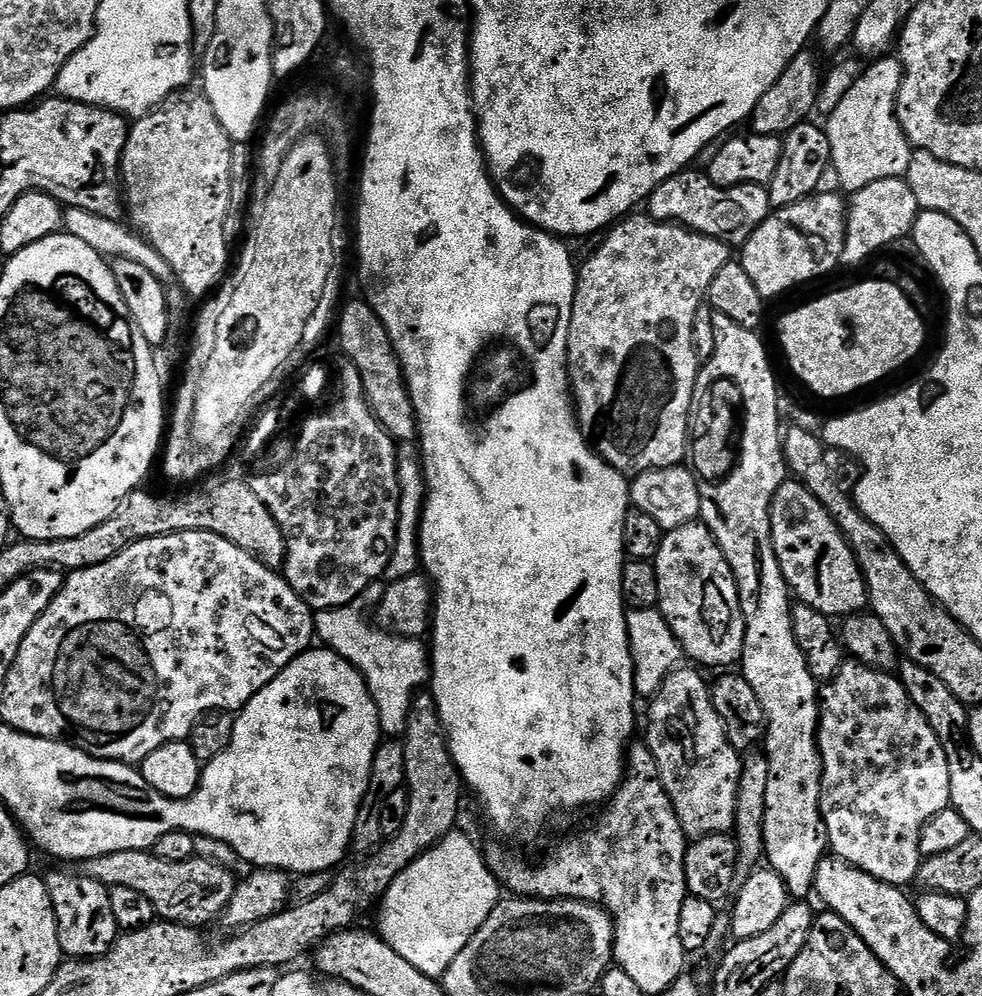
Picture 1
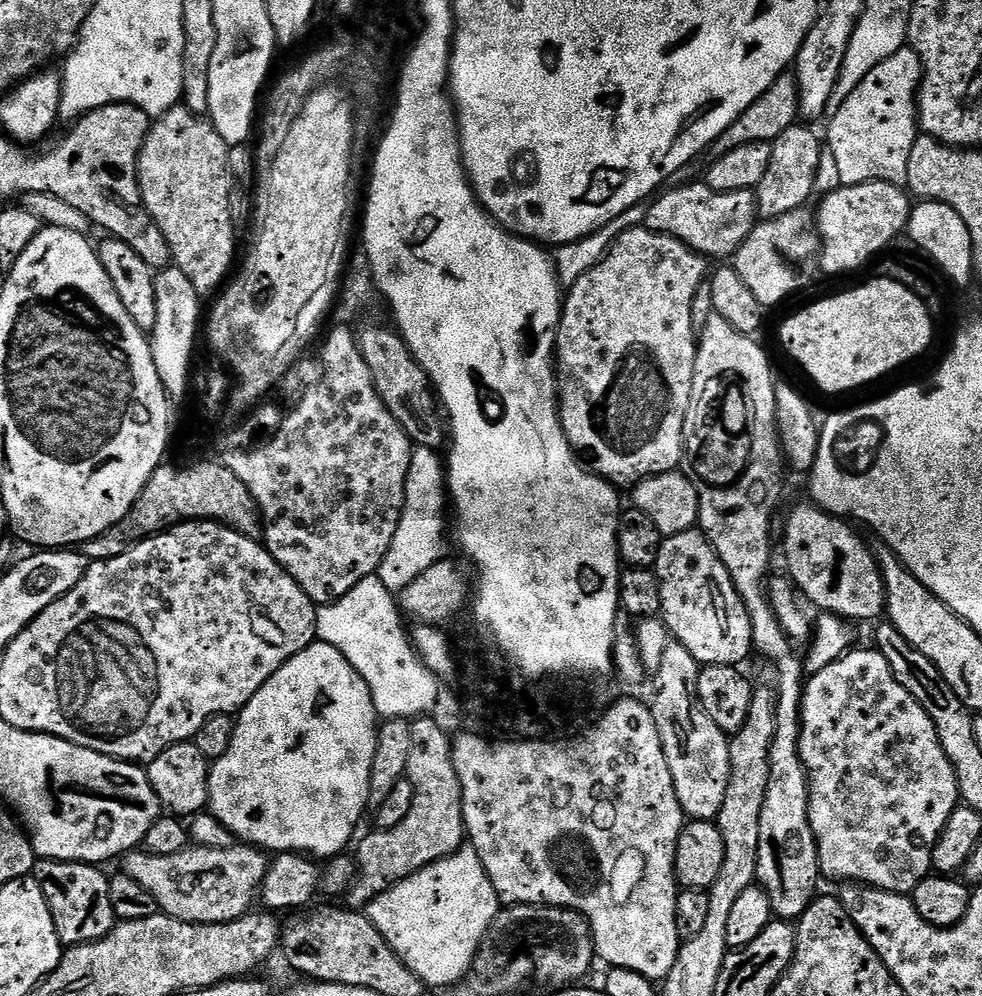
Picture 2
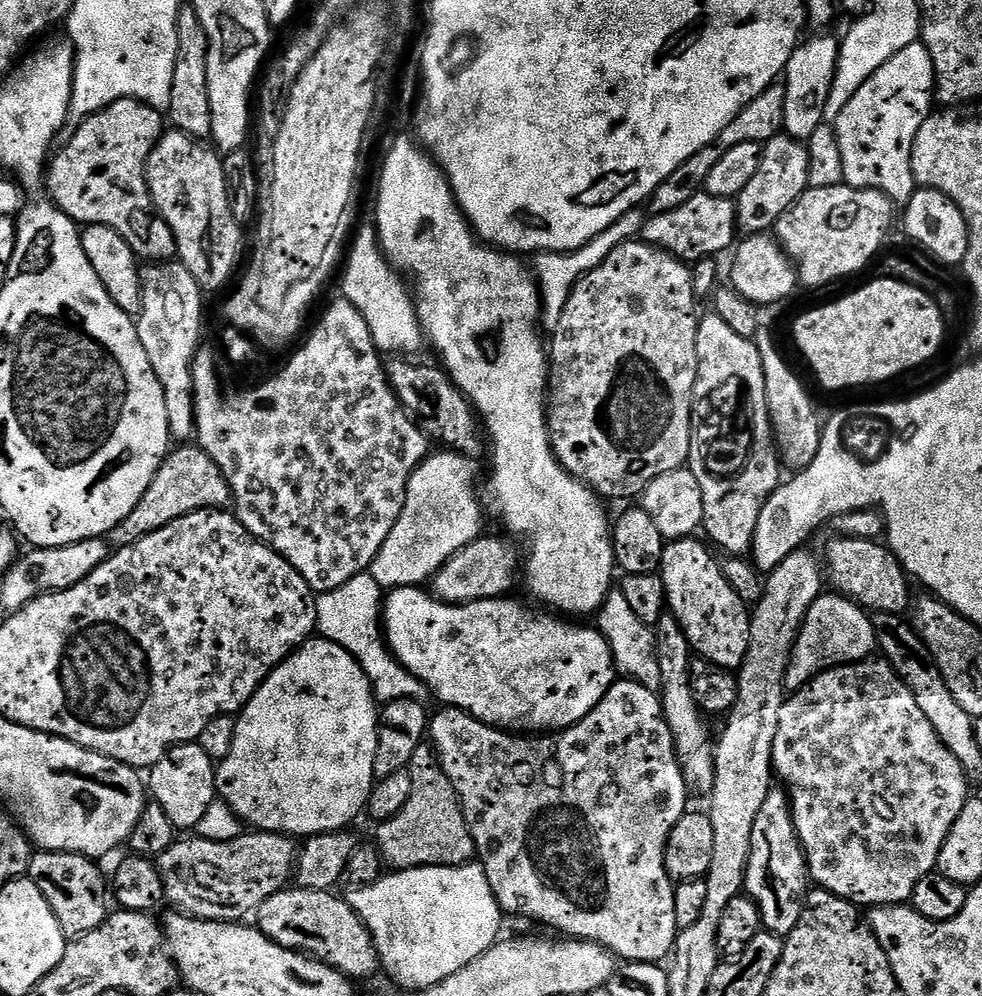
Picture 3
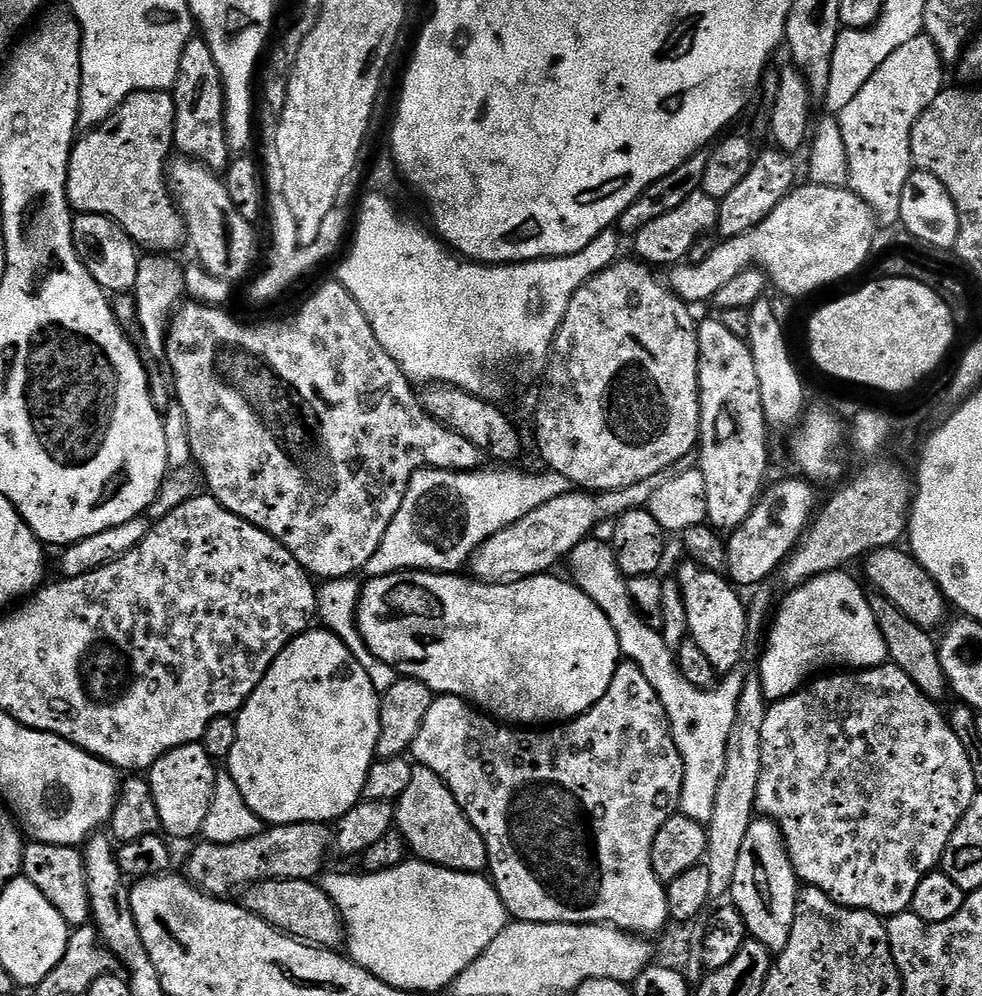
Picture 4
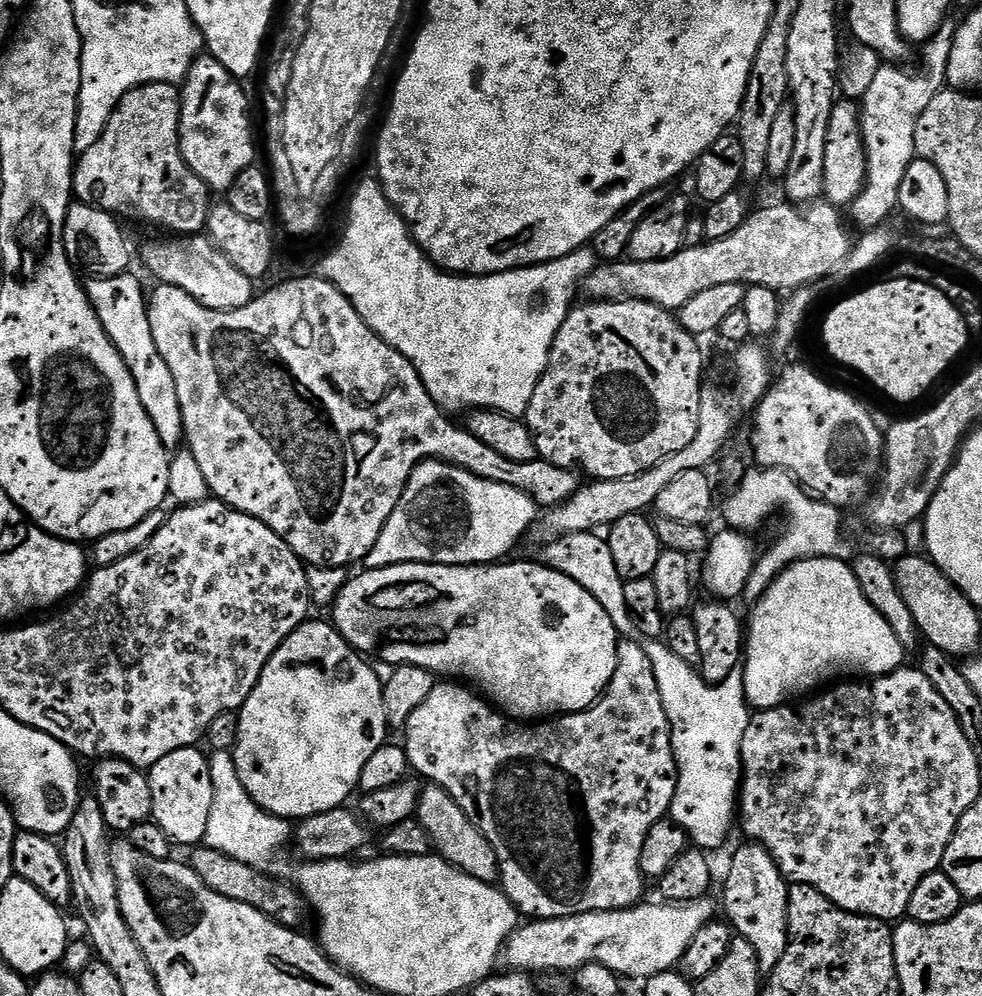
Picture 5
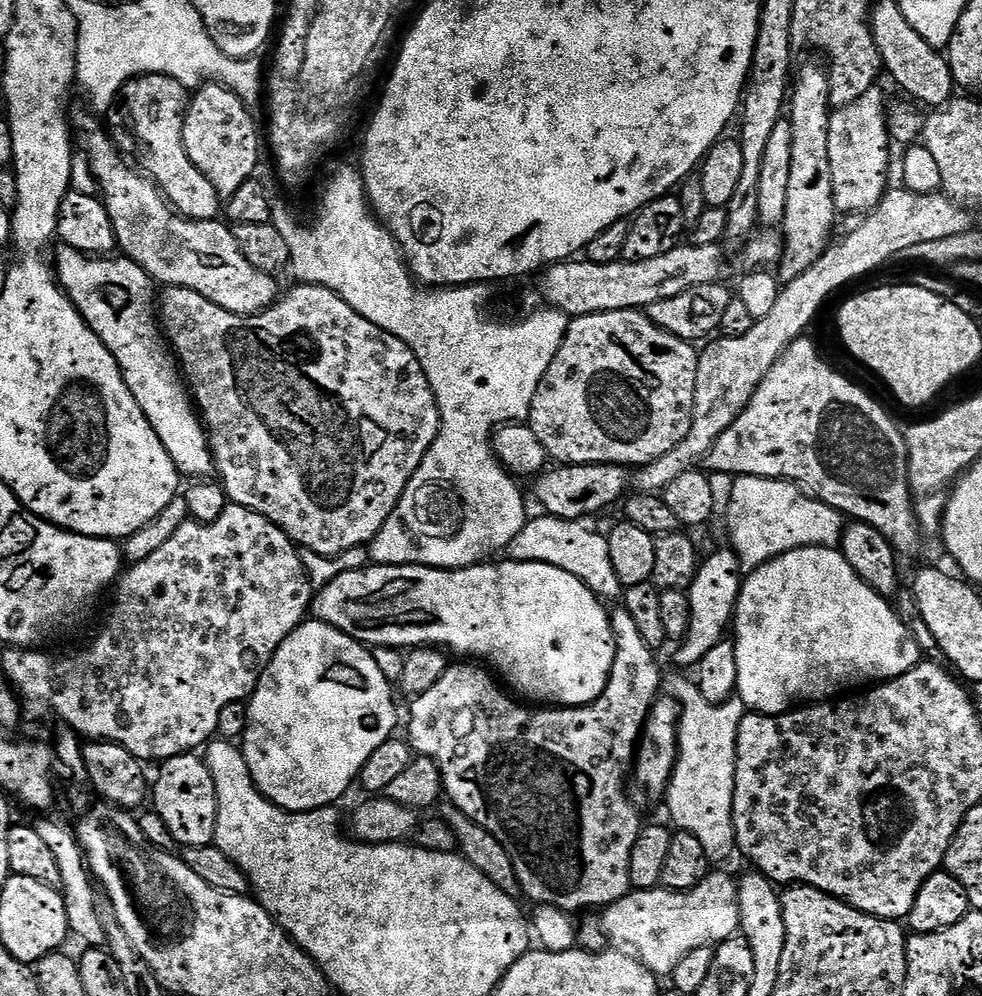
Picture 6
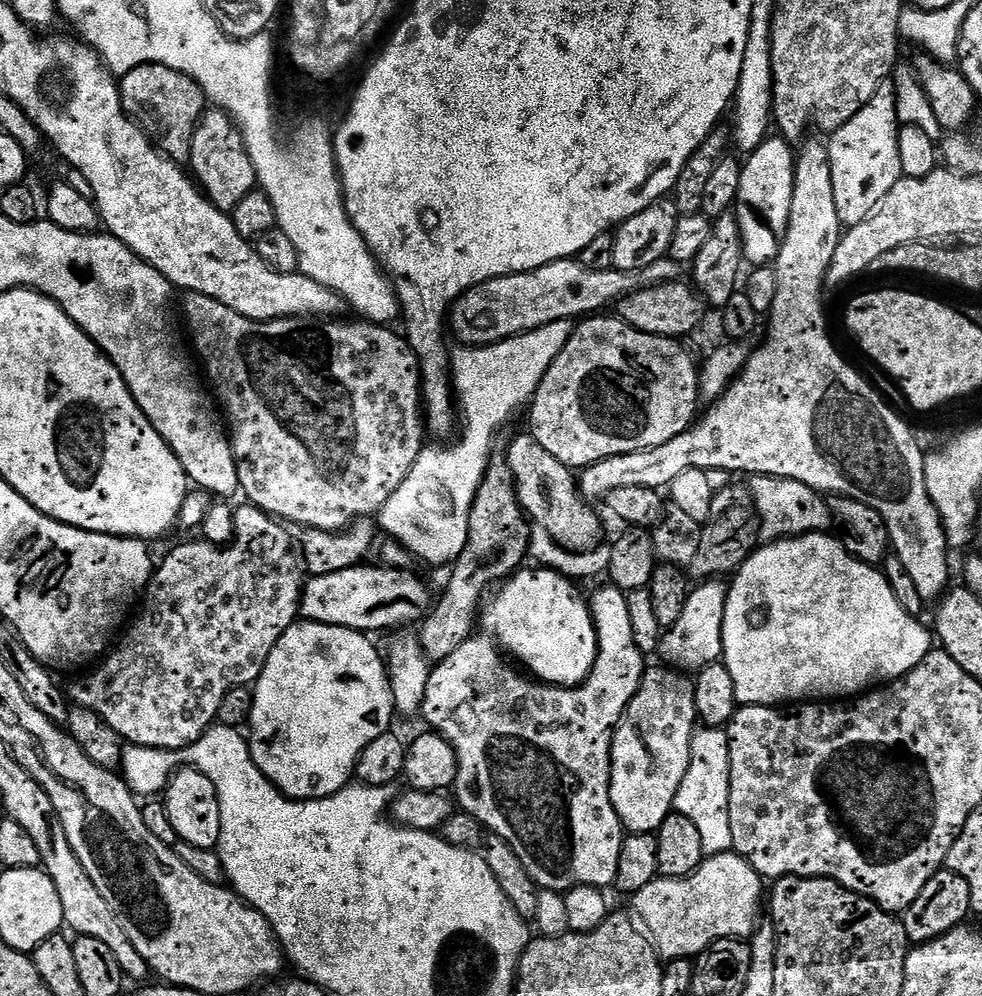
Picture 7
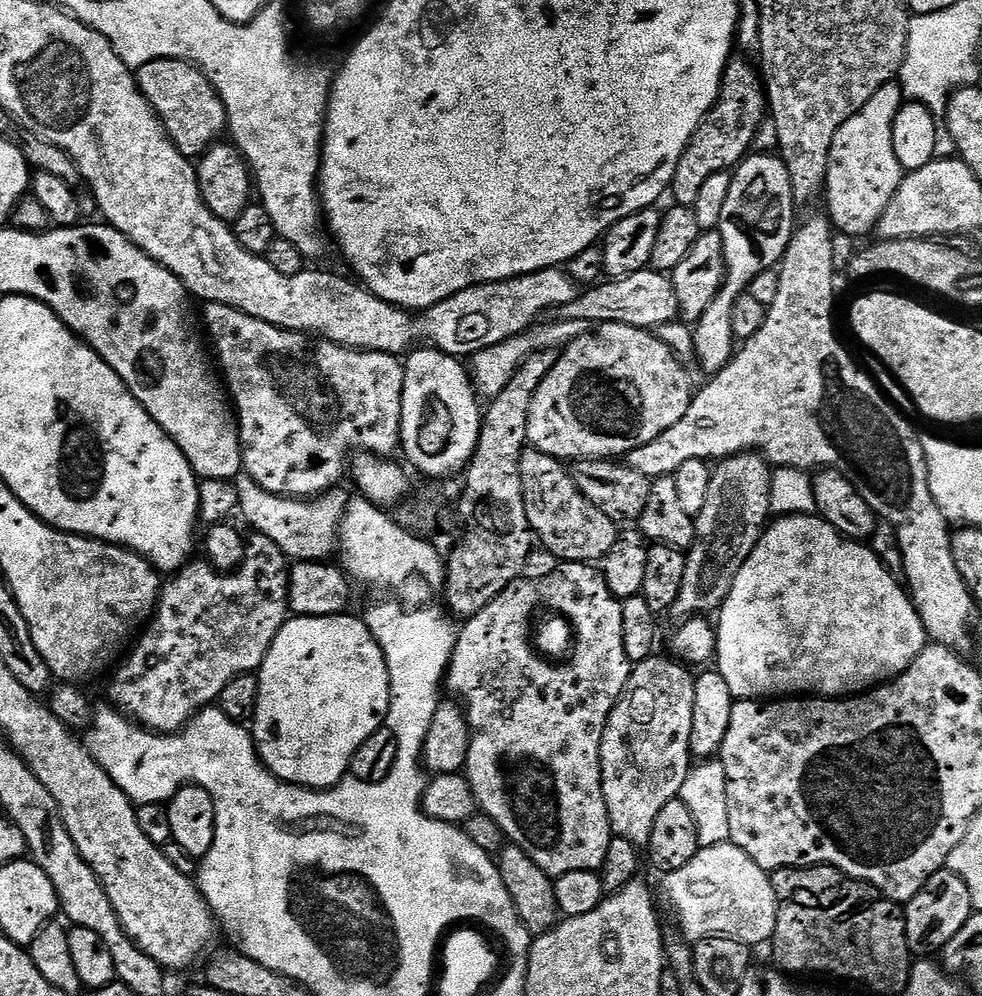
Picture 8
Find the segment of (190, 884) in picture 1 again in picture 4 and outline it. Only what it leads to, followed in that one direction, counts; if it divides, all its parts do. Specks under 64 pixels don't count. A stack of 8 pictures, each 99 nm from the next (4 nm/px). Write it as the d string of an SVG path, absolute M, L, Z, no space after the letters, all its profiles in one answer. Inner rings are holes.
M278 824L265 827L257 836L251 836L242 842L233 844L200 842L200 845L188 856L186 876L195 888L205 892L207 896L232 898L235 897L235 892L236 895L243 893L244 889L249 888L251 884L263 880L315 881L321 875L320 867L328 860L328 851L331 853L333 848L334 832L328 824Z

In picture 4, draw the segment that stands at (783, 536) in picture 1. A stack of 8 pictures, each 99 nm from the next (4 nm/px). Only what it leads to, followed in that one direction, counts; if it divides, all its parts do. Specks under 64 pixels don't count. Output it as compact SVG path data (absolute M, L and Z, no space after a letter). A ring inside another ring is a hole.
M897 546L880 548L876 552L868 553L863 561L864 572L868 575L869 582L873 584L871 587L879 590L890 602L894 602L894 606L898 606L898 610L902 610L902 614L906 614L910 622L914 622L920 628L939 629L949 619L948 599L939 584L934 582L934 578L930 578L927 570L916 561L911 551L904 549L903 552L902 549L903 547Z

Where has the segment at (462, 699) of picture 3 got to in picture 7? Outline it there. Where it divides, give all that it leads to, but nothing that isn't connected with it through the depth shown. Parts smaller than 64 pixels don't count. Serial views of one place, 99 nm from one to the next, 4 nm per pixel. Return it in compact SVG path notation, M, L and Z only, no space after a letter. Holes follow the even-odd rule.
M391 566L364 567L313 575L304 585L300 616L313 624L333 624L353 628L355 632L373 634L384 632L387 628L400 628L403 624L419 625L429 615L434 596L428 593L427 586L414 573ZM539 566L528 567L513 572L499 585L500 593L487 601L488 609L486 604L482 612L483 631L513 661L521 660L535 679L574 688L590 674L598 650L596 624L592 621L589 601L580 597L576 589L579 587L561 572Z

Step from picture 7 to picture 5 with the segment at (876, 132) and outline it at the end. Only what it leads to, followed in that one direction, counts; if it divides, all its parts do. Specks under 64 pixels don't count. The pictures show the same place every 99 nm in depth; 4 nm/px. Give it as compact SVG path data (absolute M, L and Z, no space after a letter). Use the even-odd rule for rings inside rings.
M860 46L852 57L847 57L842 68L842 92L850 99L837 99L830 114L830 134L826 134L826 174L824 175L824 196L827 203L837 206L851 205L860 197L867 178L867 150L864 148L861 128L861 105L857 103L867 92L882 61L874 50Z

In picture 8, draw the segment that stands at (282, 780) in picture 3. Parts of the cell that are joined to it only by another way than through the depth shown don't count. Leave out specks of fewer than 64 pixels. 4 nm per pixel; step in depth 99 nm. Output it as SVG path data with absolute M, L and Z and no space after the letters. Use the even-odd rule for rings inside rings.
M341 614L338 616L298 616L293 615L285 620L282 630L274 638L262 666L258 669L260 689L258 690L258 702L256 703L256 714L250 724L252 741L256 744L256 752L260 755L260 761L266 765L269 772L273 772L279 780L287 784L296 784L300 788L314 788L323 790L332 788L349 775L352 767L352 756L374 734L377 730L385 727L388 718L388 707L390 706L390 678L384 651L378 646L378 642L372 637L372 631L368 629L367 623L356 616Z

